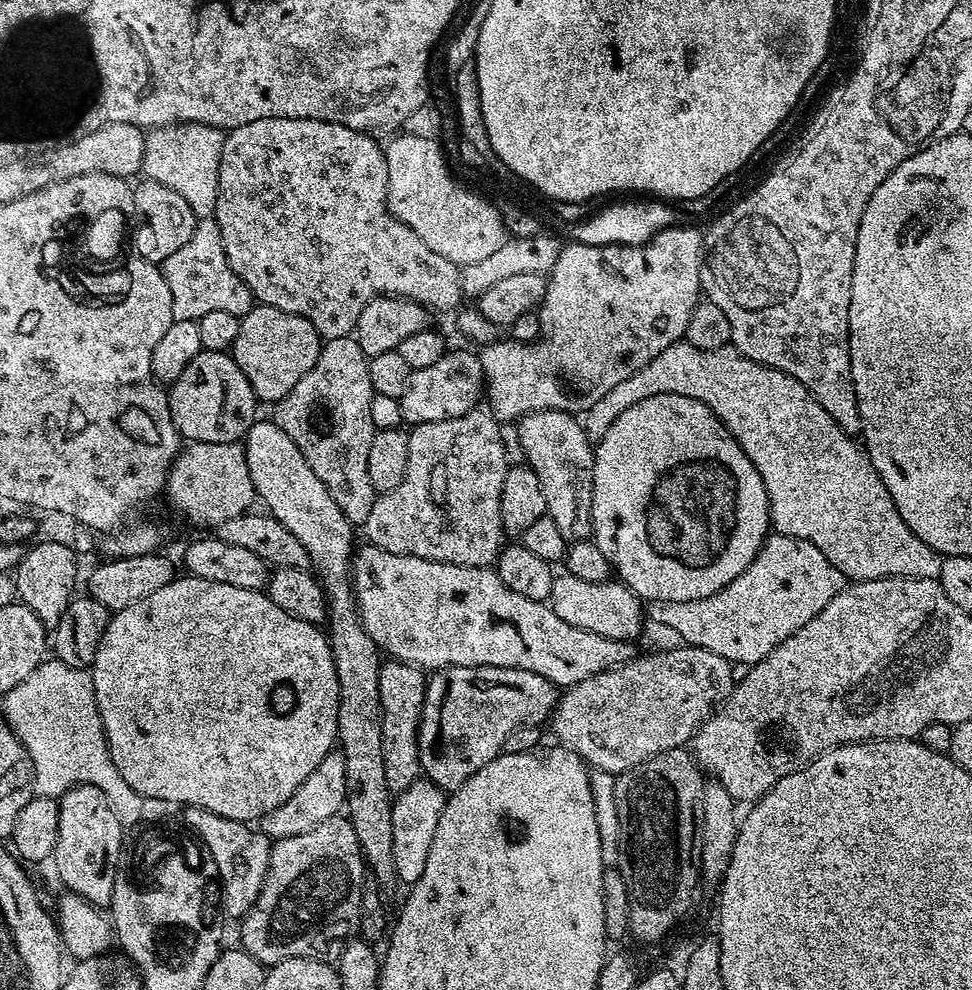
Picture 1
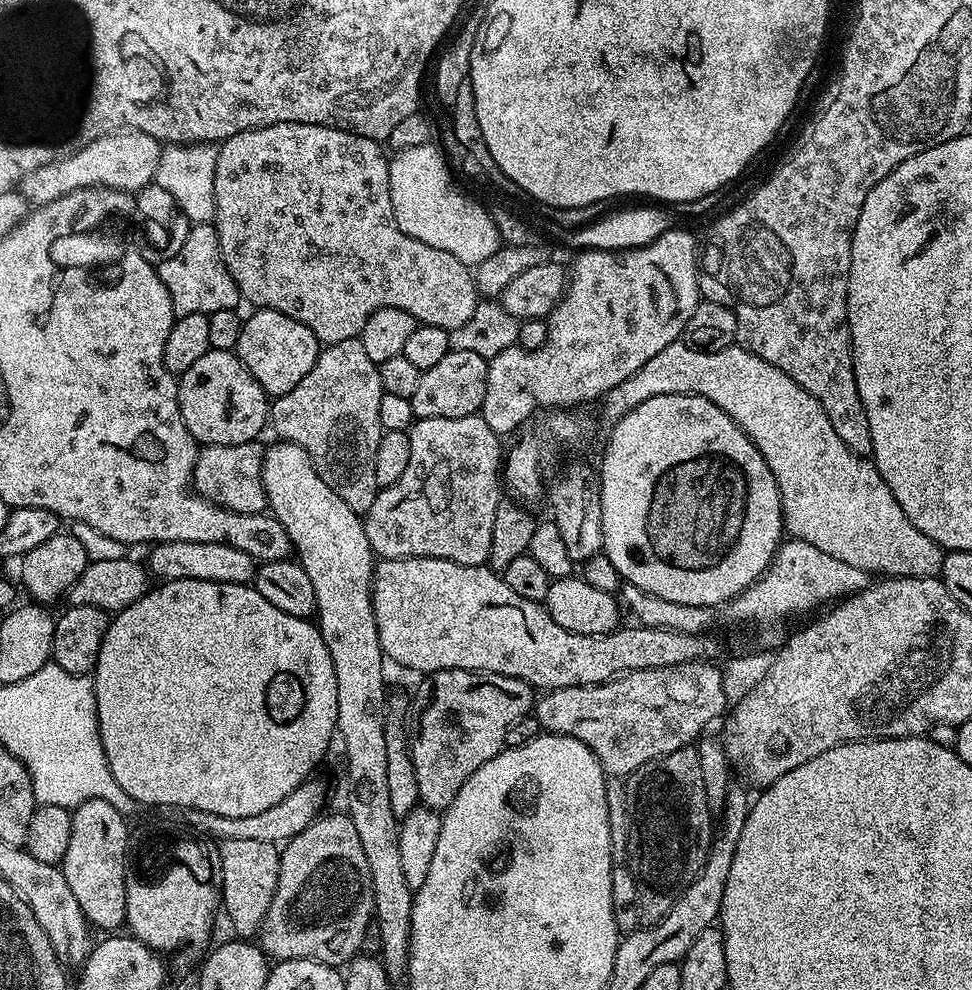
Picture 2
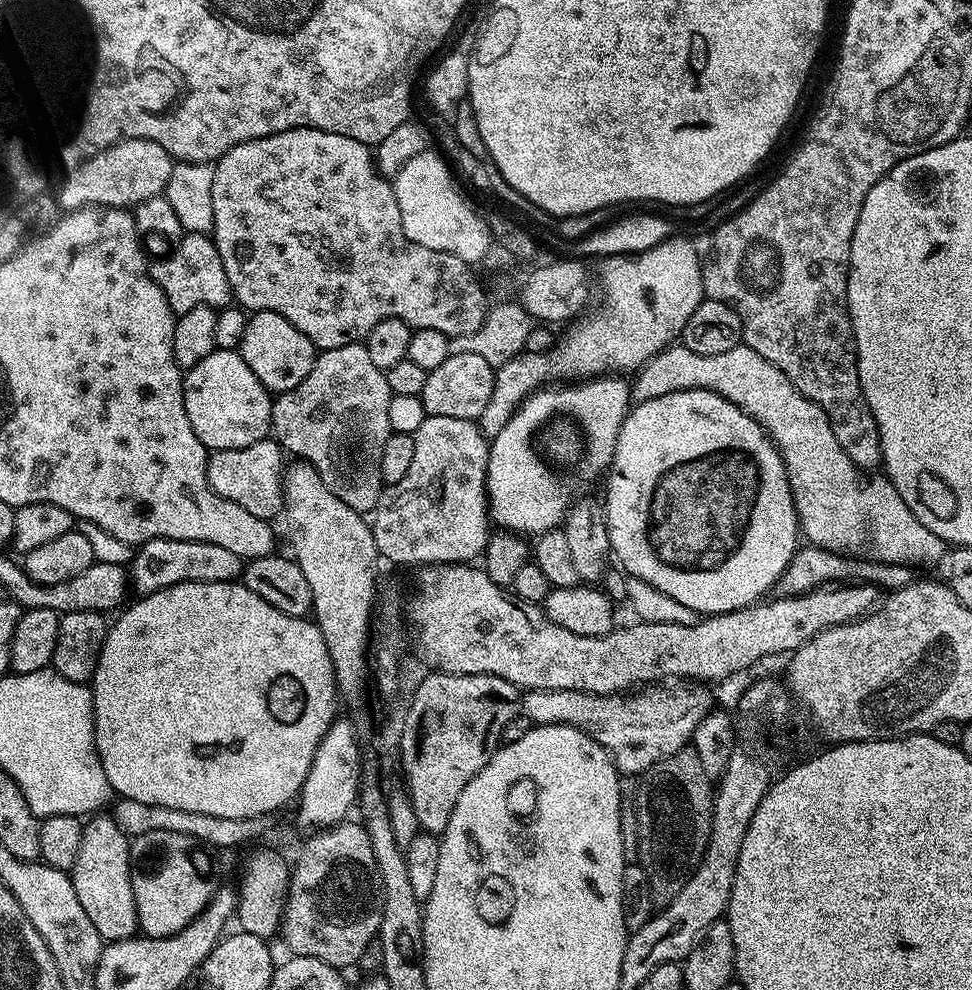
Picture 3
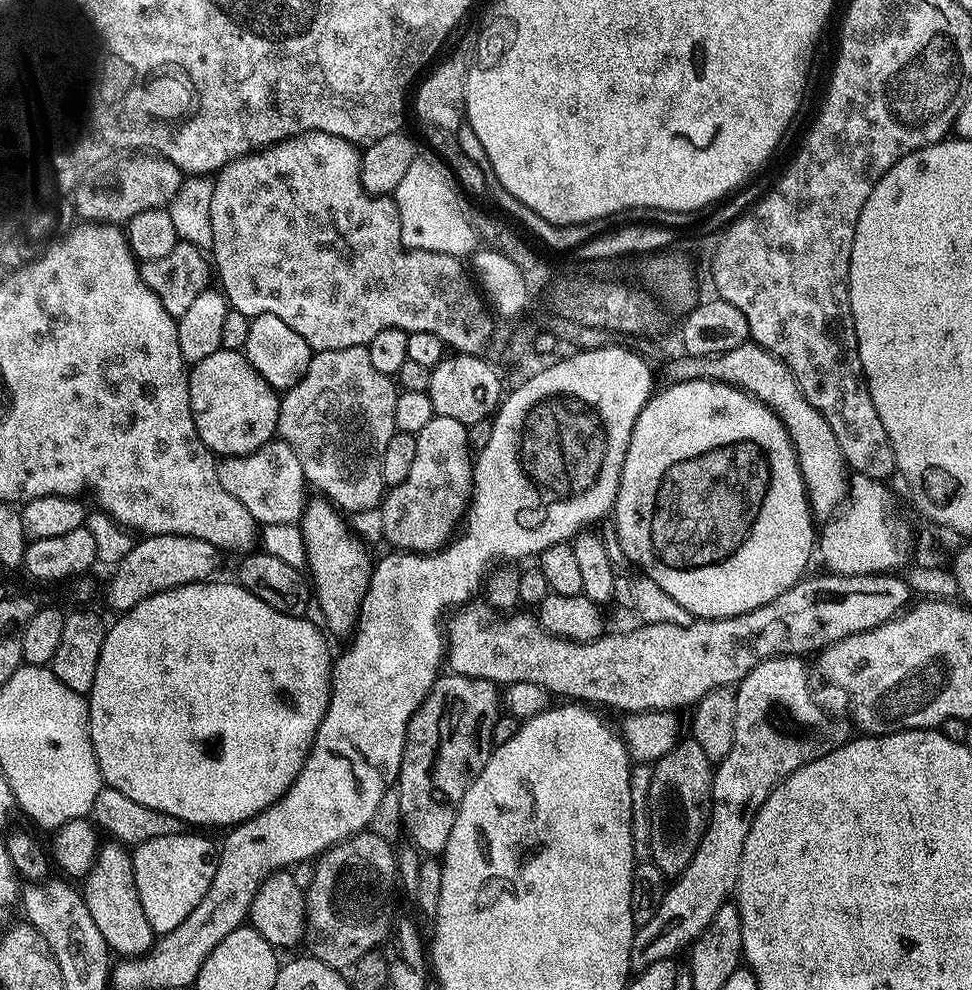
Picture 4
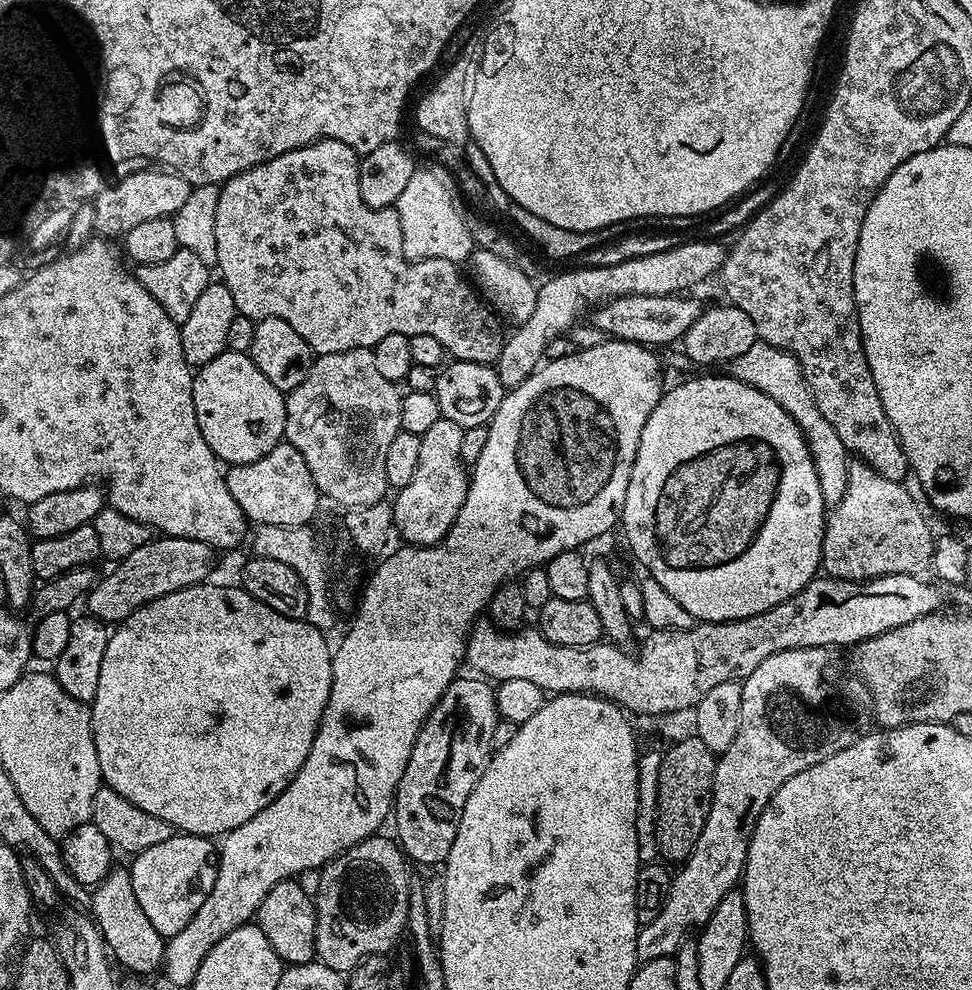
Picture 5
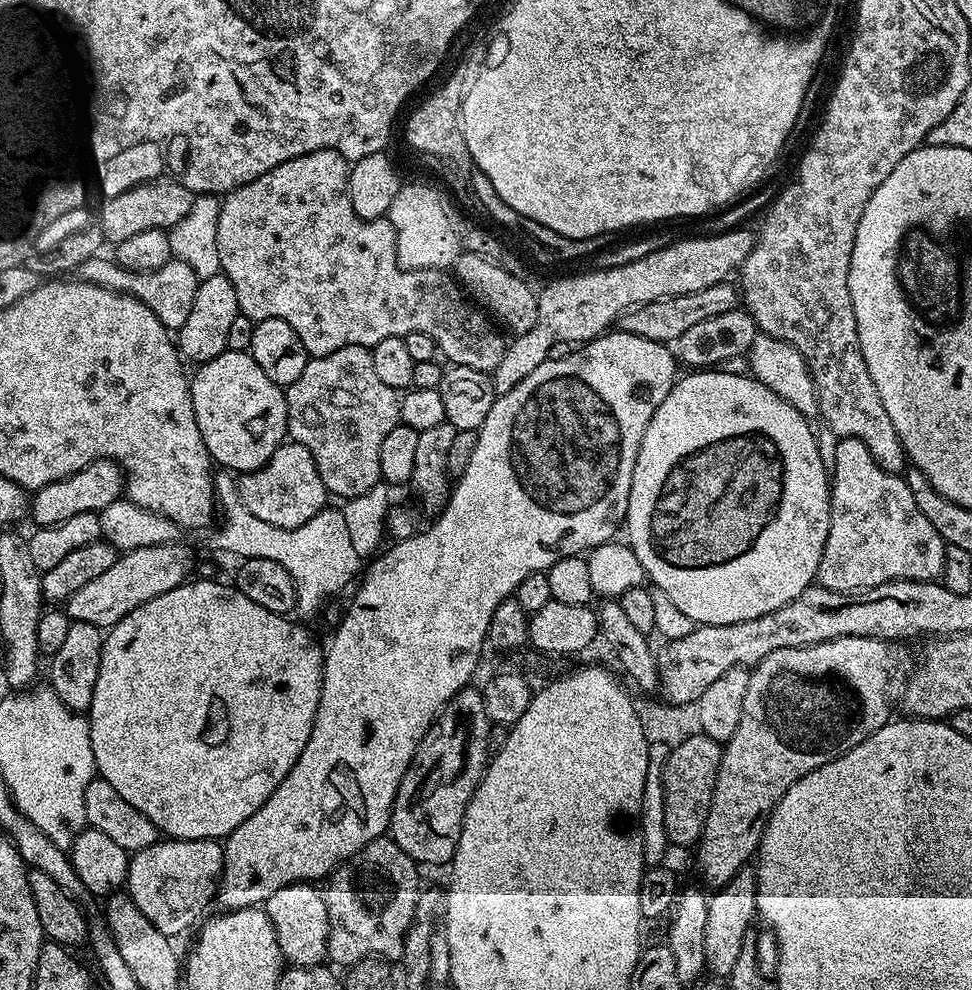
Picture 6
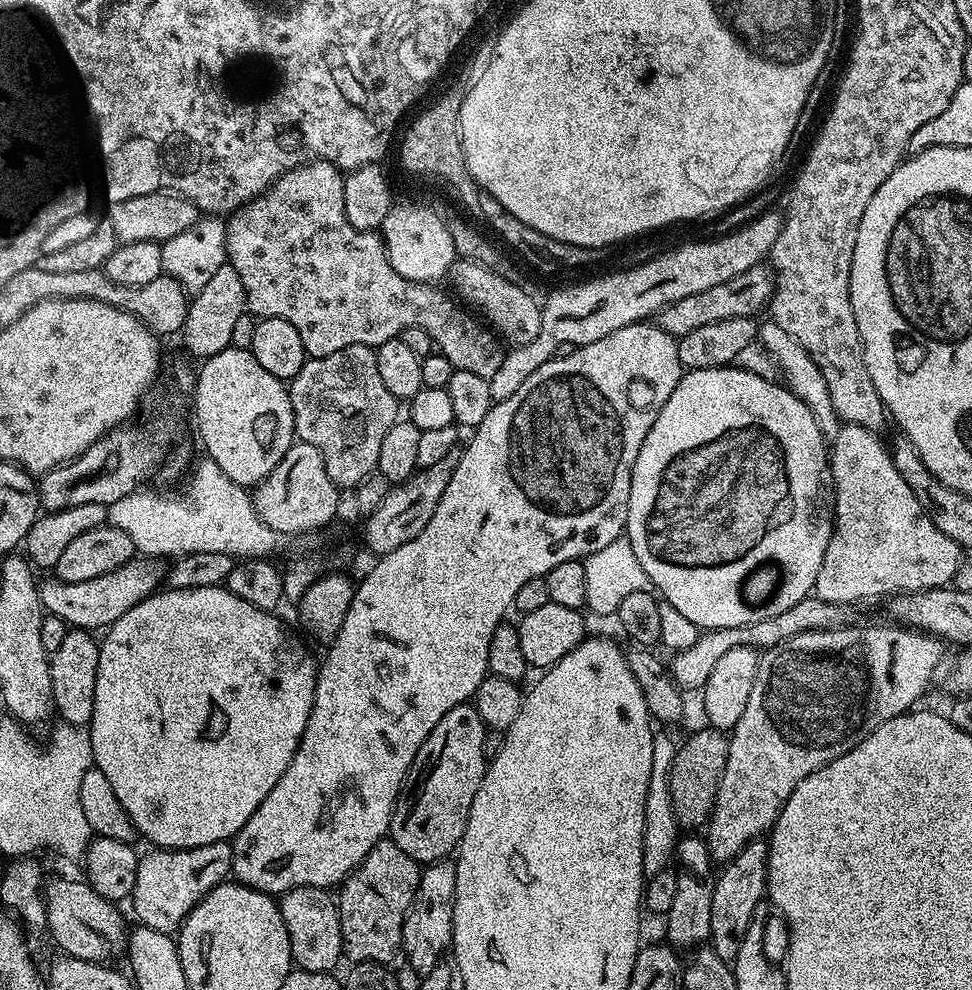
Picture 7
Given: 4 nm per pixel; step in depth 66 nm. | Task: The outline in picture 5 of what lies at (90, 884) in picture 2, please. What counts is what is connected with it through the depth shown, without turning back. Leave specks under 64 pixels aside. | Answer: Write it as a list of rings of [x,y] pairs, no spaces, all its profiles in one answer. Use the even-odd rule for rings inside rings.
[[[113,866],[100,883],[91,889],[92,906],[90,915],[96,922],[96,929],[115,963],[132,972],[152,972],[164,963],[165,937],[154,930],[150,918],[146,918],[142,905],[138,902],[138,894],[134,894],[134,882],[131,871],[127,867]]]

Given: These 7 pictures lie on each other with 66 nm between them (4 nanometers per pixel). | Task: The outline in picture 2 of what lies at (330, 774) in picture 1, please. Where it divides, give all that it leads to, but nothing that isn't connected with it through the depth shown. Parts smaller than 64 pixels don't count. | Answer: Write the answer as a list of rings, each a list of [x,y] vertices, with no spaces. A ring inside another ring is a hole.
[[[316,779],[305,780],[297,788],[290,790],[290,794],[286,794],[286,798],[282,798],[282,802],[278,802],[278,806],[269,806],[267,810],[262,810],[259,814],[250,814],[246,818],[226,818],[222,814],[210,814],[206,810],[190,808],[183,813],[185,820],[183,823],[189,829],[195,830],[205,837],[216,836],[215,838],[220,840],[255,838],[258,842],[270,842],[280,846],[293,840],[302,830],[309,828],[312,821],[321,815],[320,807],[324,804],[324,784]]]

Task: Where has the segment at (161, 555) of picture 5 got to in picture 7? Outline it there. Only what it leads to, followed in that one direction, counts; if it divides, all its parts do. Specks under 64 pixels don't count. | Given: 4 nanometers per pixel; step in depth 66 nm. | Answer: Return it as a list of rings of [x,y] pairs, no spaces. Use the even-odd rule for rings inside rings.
[[[134,558],[118,570],[110,570],[110,574],[102,574],[102,578],[90,578],[90,582],[66,582],[59,578],[43,581],[40,584],[40,597],[47,615],[62,618],[72,628],[85,630],[107,630],[111,624],[130,606],[138,606],[147,596],[151,596],[165,583],[166,568],[156,558]]]

